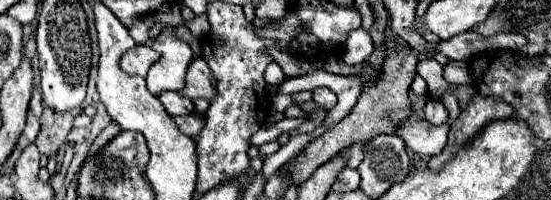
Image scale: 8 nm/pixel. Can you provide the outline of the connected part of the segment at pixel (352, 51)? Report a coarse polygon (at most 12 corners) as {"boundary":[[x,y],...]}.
{"boundary":[[352,31],[342,61],[368,59],[372,39],[366,31]]}

